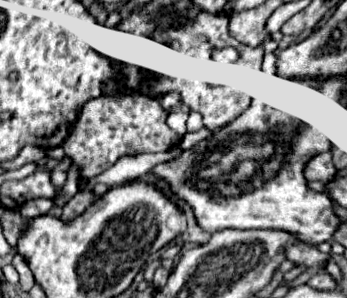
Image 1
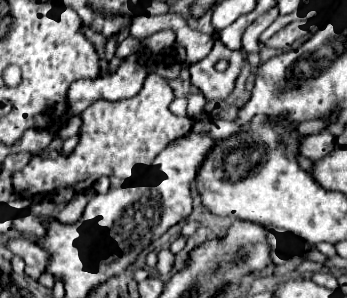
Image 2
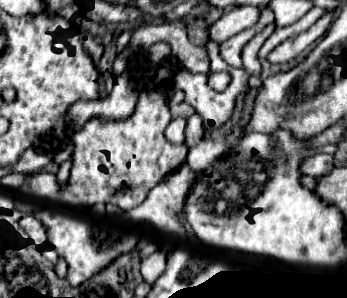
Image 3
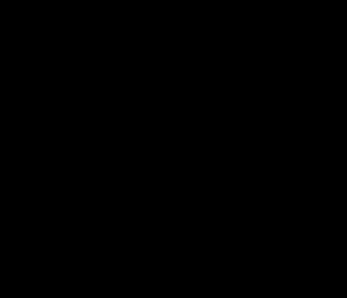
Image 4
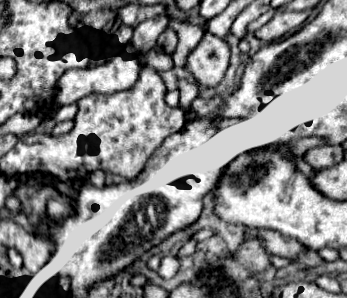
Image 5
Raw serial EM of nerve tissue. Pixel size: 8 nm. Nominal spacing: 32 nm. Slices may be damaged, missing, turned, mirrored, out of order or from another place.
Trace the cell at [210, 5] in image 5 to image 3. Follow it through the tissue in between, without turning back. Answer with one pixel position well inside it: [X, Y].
[242, 19]

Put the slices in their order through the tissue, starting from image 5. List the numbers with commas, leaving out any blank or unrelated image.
5, 2, 3, 1

